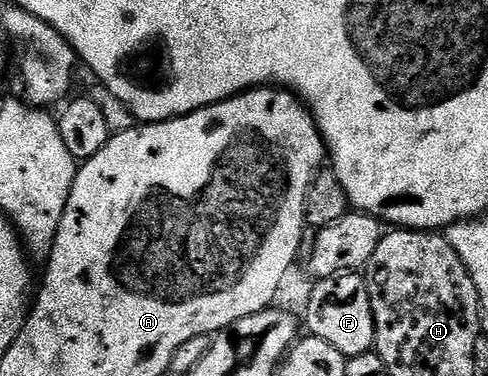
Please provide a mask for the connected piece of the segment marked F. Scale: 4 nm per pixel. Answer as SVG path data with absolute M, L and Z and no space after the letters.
M347 272L344 274L337 274L331 278L319 278L313 283L315 286L310 290L310 299L306 302L306 322L304 318L304 326L306 326L313 337L319 338L320 340L328 340L328 344L332 344L332 348L336 348L336 352L340 352L346 358L355 358L361 354L369 354L374 349L374 317L372 316L372 304L368 300L368 288L366 287L366 279L361 273L358 272Z

